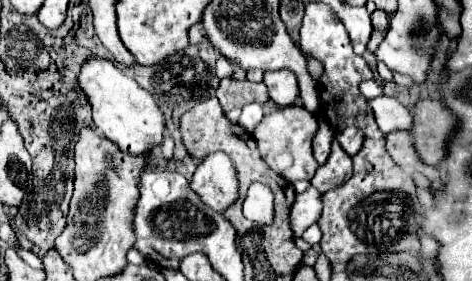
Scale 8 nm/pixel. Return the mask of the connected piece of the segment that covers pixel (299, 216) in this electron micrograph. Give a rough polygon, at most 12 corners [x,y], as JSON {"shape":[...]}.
{"shape":[[315,187],[297,195],[291,207],[295,237],[317,223],[323,195]]}

